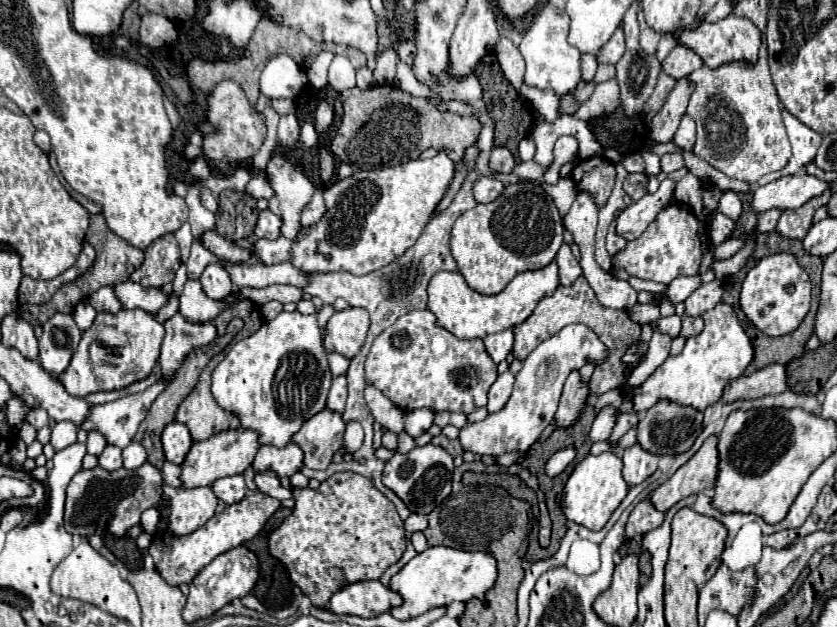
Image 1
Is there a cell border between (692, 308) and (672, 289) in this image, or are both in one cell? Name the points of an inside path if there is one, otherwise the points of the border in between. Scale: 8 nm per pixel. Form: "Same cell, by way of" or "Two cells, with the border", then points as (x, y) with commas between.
Two cells, with the border (685, 303), (685, 300), (697, 288), (716, 279)

